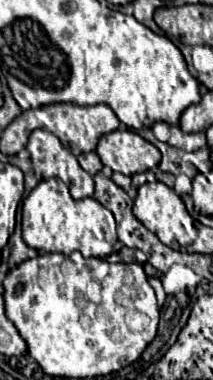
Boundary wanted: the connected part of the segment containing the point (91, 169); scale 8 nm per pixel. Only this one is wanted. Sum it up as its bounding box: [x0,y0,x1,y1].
[78,152,102,176]

